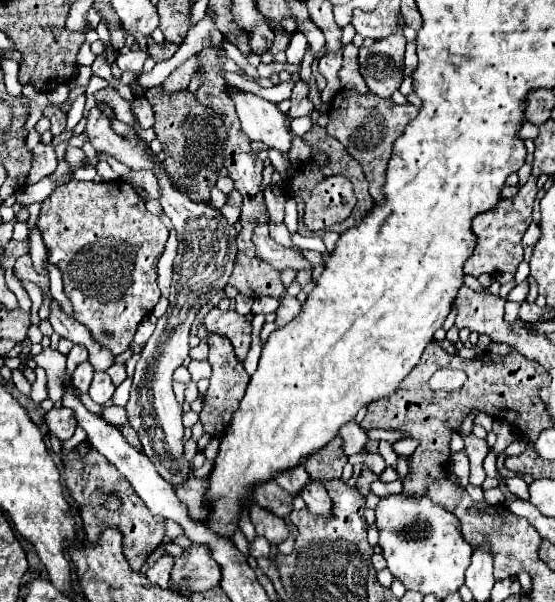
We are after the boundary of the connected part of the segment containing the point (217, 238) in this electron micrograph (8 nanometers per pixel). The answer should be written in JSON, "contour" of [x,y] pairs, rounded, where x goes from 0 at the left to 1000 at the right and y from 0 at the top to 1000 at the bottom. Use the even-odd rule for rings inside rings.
{"contour":[[[294,281],[279,284],[290,311],[286,337],[301,360],[312,370],[312,380],[319,384],[319,424],[312,434],[312,470],[308,470],[308,490],[305,490],[305,510],[297,523],[283,533],[283,543],[268,566],[258,576],[254,596],[247,600],[236,659],[225,673],[232,706],[247,716],[250,733],[258,739],[258,752],[279,769],[286,779],[286,789],[305,799],[308,806],[330,802],[344,792],[344,769],[330,762],[330,703],[326,703],[326,676],[315,663],[312,643],[308,643],[308,623],[312,616],[333,600],[341,590],[341,543],[359,517],[359,510],[384,497],[413,467],[413,457],[420,450],[420,434],[427,424],[427,404],[423,390],[427,380],[420,374],[380,374],[380,364],[395,360],[391,347],[348,337],[341,327],[330,327],[330,321],[319,321],[308,311],[308,301],[294,294]]]}

